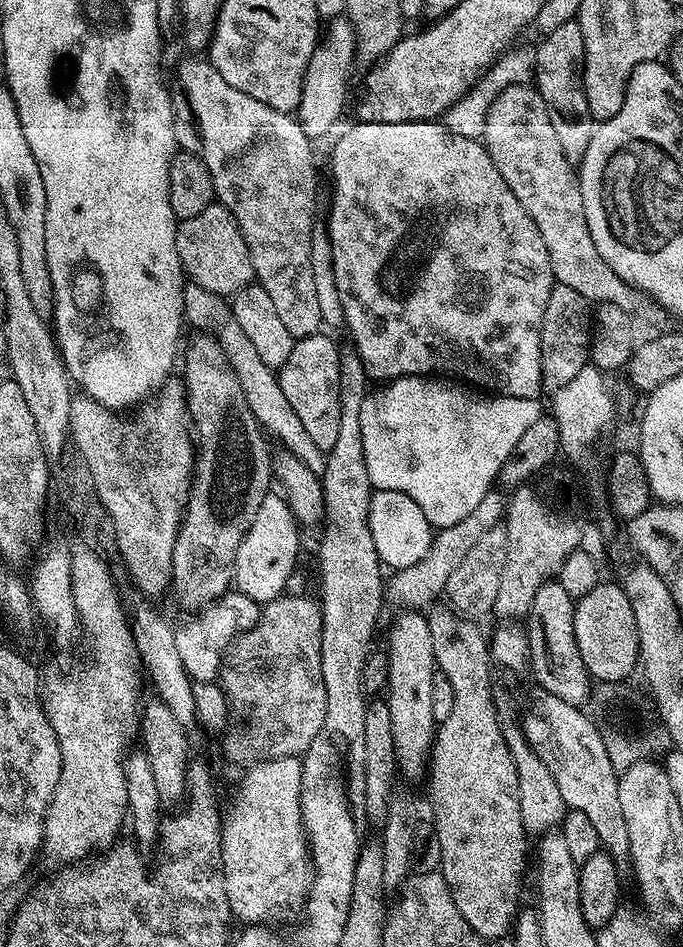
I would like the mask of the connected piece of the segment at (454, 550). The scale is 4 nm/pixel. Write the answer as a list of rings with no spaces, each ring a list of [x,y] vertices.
[[[493,490],[482,502],[462,518],[462,522],[454,522],[454,526],[446,526],[435,533],[432,540],[432,548],[428,556],[422,562],[416,562],[414,566],[397,568],[386,580],[386,596],[389,601],[401,600],[404,606],[428,606],[437,597],[440,598],[444,588],[450,582],[450,574],[462,563],[462,558],[470,554],[470,549],[477,545],[482,534],[497,527],[505,519],[507,503],[505,497]]]

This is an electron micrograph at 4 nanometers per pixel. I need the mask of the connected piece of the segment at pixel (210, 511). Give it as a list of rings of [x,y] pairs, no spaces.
[[[196,334],[188,349],[185,352],[183,349],[182,364],[183,360],[182,383],[184,396],[188,399],[190,427],[194,433],[194,467],[188,507],[184,509],[184,518],[180,521],[174,542],[170,584],[172,588],[176,587],[178,595],[188,596],[190,603],[203,606],[220,599],[233,587],[238,546],[242,546],[242,538],[246,538],[254,522],[254,514],[258,514],[258,506],[262,506],[270,494],[271,488],[268,487],[274,484],[274,462],[268,458],[268,450],[264,446],[265,433],[256,423],[220,343],[213,336]]]

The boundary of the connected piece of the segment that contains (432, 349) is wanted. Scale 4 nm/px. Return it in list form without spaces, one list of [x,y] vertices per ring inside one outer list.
[[[407,120],[397,124],[356,122],[353,125],[349,132],[337,138],[332,148],[332,205],[328,208],[326,225],[330,250],[333,251],[334,282],[345,311],[346,332],[356,343],[353,344],[354,350],[362,358],[369,381],[387,382],[398,380],[401,376],[443,374],[488,394],[537,399],[544,387],[540,331],[554,277],[550,258],[546,254],[546,242],[542,242],[538,226],[534,226],[522,202],[514,198],[502,174],[498,174],[498,166],[494,166],[488,149],[480,140],[468,140],[451,132],[443,123],[431,120]]]

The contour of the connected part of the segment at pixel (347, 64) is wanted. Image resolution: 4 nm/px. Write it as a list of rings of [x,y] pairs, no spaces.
[[[346,18],[333,19],[317,43],[314,54],[310,54],[304,75],[298,119],[308,137],[316,138],[319,132],[326,131],[339,118],[340,111],[344,108],[344,99],[348,96],[348,83],[352,80],[352,64],[356,63],[356,36],[351,22]]]

